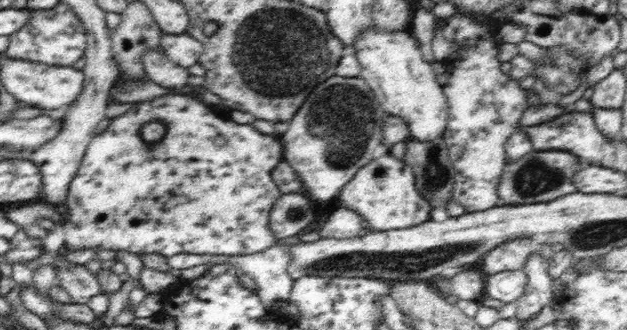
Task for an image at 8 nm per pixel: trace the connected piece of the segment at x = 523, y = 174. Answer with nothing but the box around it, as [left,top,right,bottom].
[497,151,589,206]

